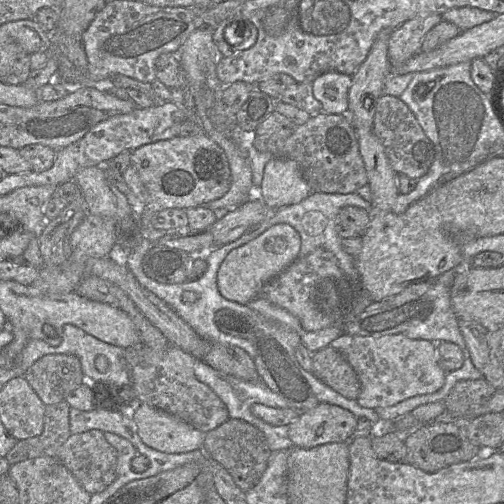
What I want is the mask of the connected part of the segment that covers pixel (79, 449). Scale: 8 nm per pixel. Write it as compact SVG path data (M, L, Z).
M101 430L71 435L56 457L91 495L104 491L116 479L117 452Z

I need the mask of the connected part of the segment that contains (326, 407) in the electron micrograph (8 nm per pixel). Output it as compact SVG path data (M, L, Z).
M320 402L316 407L301 412L299 417L289 424L289 437L294 447L306 449L330 443L348 443L355 436L358 420L358 417L344 408Z

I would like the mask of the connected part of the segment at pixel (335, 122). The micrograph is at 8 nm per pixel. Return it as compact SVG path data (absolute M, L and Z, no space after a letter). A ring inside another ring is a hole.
M320 112L312 115L303 125L297 126L289 137L253 134L249 137L249 142L260 152L269 152L273 157L297 162L305 180L314 192L357 193L358 189L368 184L357 133L348 114Z

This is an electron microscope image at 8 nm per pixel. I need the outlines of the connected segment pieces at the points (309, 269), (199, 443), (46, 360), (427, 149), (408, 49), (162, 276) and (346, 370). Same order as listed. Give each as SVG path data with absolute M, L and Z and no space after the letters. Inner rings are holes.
M322 247L298 257L285 270L270 279L263 286L259 297L290 312L308 331L343 328L373 302L361 283L360 275L359 280L349 280L339 268L334 254Z
M137 403L134 420L141 440L153 449L183 454L203 447L204 432L149 404Z
M46 355L34 363L25 376L48 406L60 403L86 381L81 362L75 355Z
M382 95L378 99L372 132L382 143L397 175L405 174L410 178L419 179L428 172L435 159L435 147L400 97Z
M431 14L408 20L393 30L388 42L391 66L401 65L420 52L425 36L441 20L442 15Z
M152 246L142 260L145 275L163 284L188 281L193 266L192 255L165 246Z
M331 346L313 355L315 375L345 398L357 400L361 393L361 384L346 358Z

